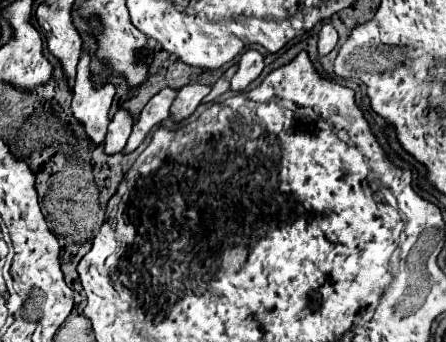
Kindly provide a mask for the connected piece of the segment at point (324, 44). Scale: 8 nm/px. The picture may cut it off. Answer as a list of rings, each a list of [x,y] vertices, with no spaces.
[[[325,23],[319,31],[319,55],[327,55],[337,45],[337,29],[331,23]]]

